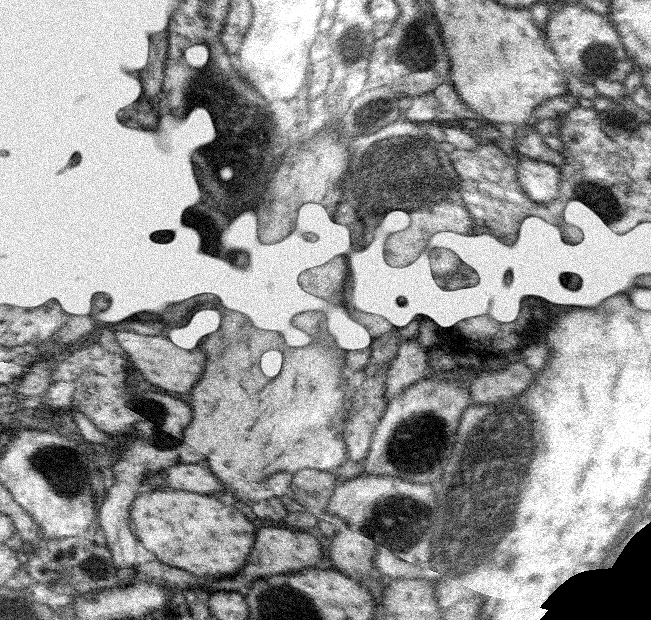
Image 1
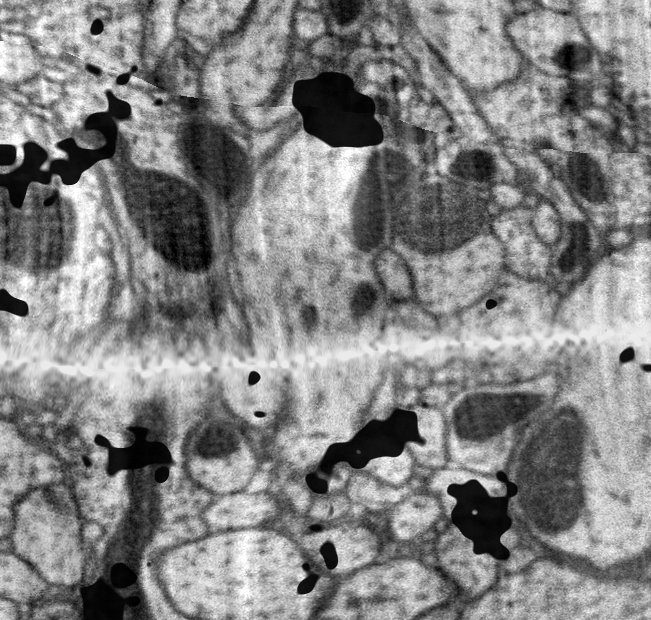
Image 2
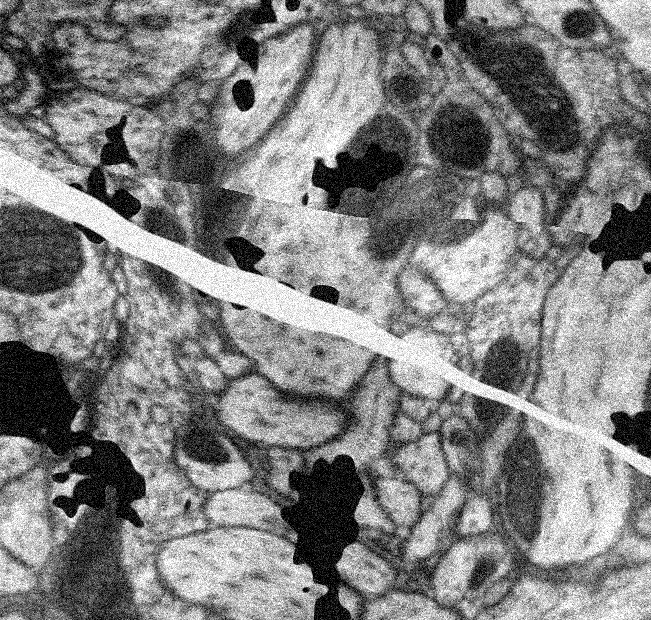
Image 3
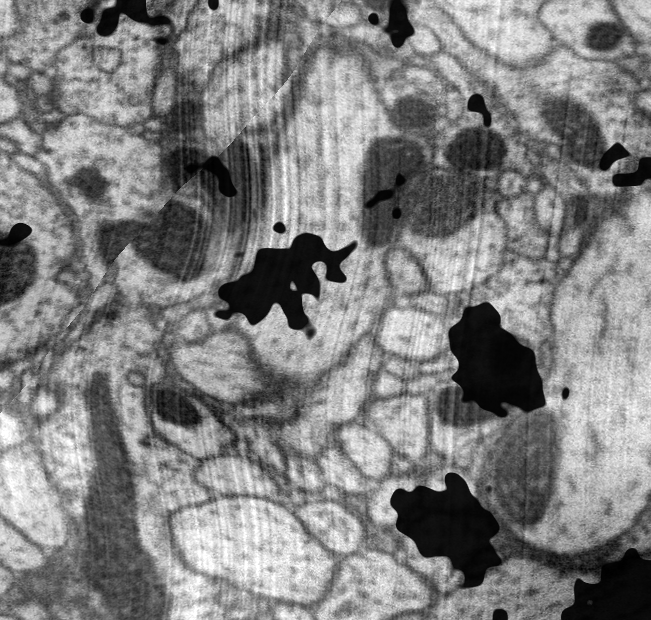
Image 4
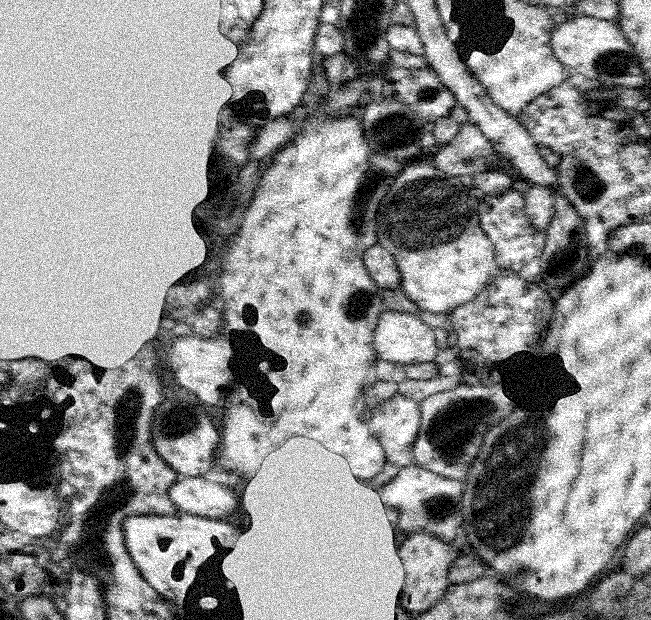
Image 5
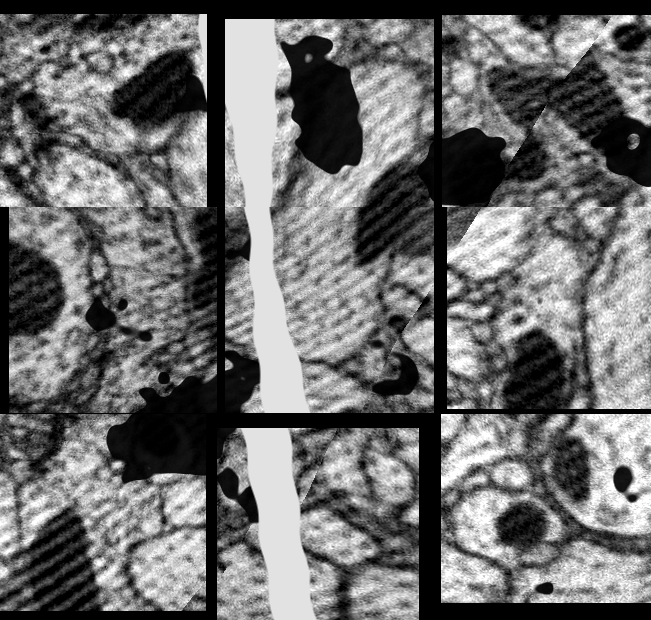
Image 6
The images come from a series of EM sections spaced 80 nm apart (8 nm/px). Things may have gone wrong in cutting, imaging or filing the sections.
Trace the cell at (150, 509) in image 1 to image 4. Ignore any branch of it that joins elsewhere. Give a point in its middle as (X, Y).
(261, 545)

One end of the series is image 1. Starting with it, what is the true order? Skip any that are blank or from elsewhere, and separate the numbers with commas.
1, 5, 2, 4, 3, 6

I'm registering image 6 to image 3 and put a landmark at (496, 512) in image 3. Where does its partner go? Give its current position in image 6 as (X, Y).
(530, 482)

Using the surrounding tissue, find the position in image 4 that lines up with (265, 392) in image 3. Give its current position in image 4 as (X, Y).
(245, 350)

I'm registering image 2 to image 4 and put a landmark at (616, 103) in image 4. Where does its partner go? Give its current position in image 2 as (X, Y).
(578, 122)

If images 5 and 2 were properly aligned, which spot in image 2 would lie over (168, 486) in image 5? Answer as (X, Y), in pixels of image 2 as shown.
(192, 506)

